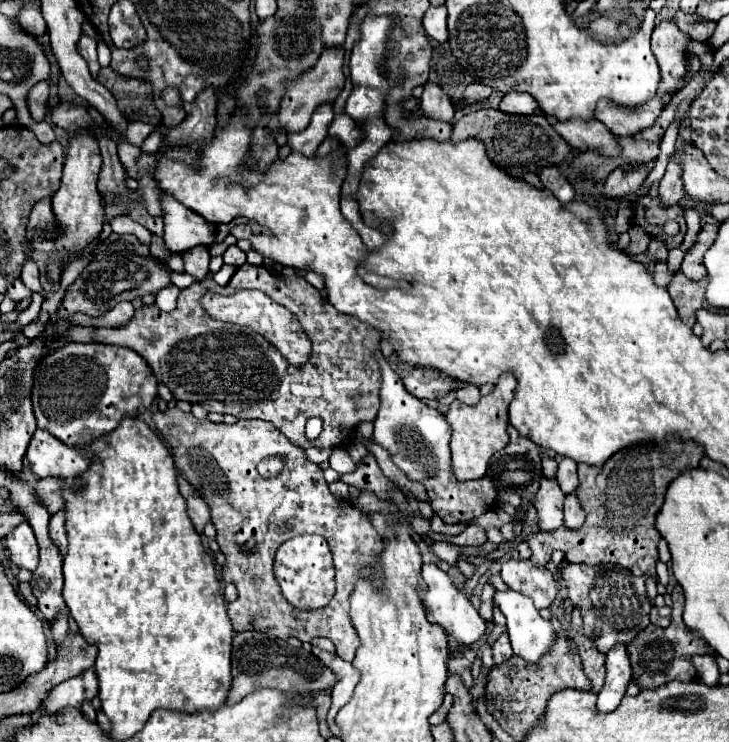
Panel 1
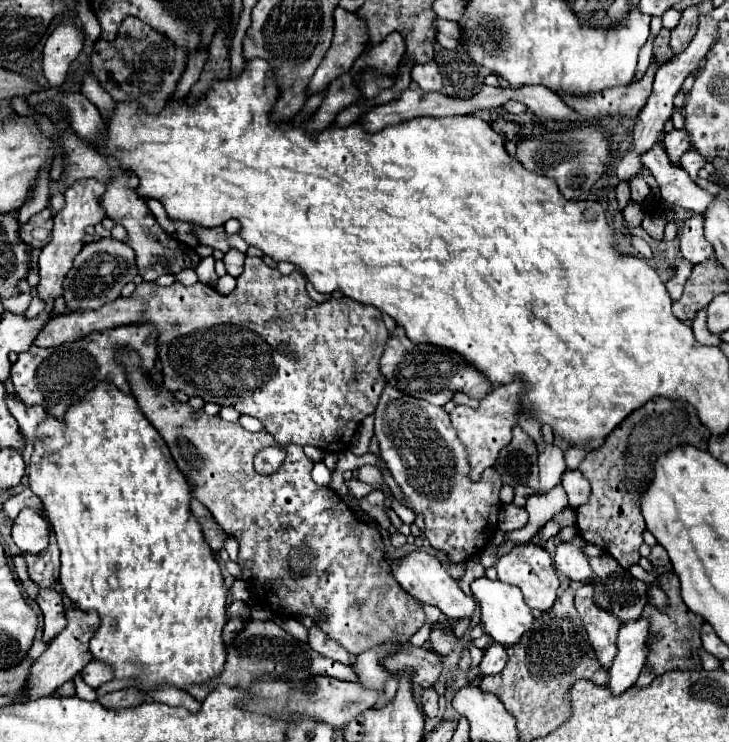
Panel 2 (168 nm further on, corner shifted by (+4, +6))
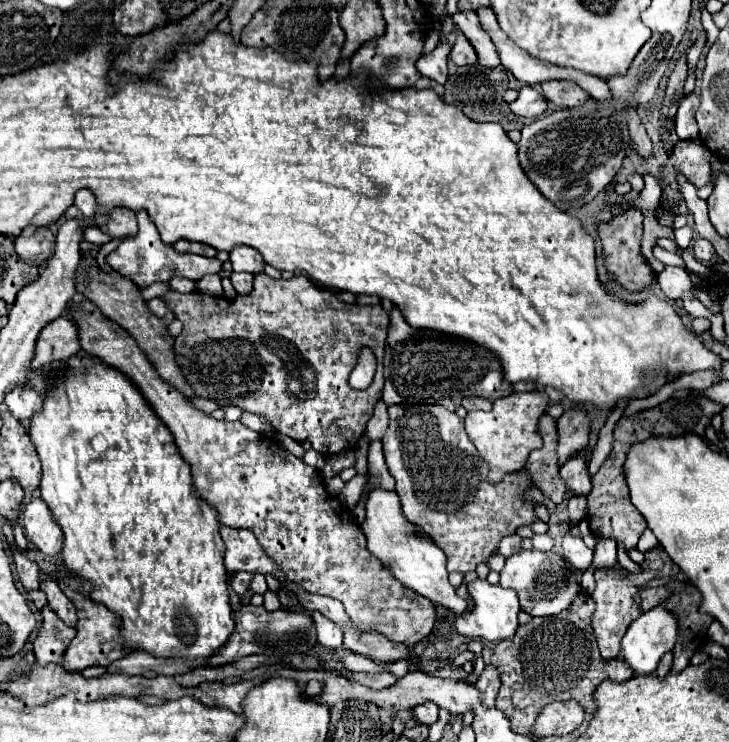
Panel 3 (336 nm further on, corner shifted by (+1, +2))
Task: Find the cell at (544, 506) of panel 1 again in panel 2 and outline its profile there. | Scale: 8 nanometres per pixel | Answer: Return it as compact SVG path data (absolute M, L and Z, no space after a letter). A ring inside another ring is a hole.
M541 444L539 446L539 492L547 494L553 490L559 482L563 472L567 470L563 460L563 450L559 450L553 444Z

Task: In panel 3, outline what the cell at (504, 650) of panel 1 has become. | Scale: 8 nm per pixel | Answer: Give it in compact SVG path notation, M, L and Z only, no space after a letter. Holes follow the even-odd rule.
M488 664L474 686L480 690L480 700L484 700L484 706L492 708L494 700L496 700L496 694L498 694L498 688L500 688L498 670Z

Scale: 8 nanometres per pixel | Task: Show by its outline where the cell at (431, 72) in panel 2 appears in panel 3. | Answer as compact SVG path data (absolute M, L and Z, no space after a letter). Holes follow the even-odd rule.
M440 42L432 52L424 54L424 56L416 62L416 68L420 70L420 74L426 76L426 78L436 80L436 82L440 82L440 84L444 84L446 78L448 78L448 68L446 68L446 64L448 64L450 48L452 48L452 44Z

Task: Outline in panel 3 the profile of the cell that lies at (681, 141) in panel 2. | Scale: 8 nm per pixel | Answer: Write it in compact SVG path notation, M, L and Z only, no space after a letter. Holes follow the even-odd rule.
M690 92L684 96L684 100L678 106L678 114L676 114L676 132L680 136L680 140L690 140L690 138L698 138L698 128L696 128L696 120L694 120L694 112L700 106L700 94L698 92Z

